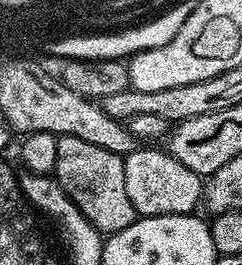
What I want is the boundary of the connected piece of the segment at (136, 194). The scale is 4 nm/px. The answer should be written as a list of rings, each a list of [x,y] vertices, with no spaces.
[[[138,146],[129,156],[124,157],[124,173],[126,174],[126,194],[130,198],[130,206],[134,206],[137,217],[141,216],[186,216],[197,211],[196,203],[202,200],[202,178],[190,170],[190,166],[182,166],[171,151],[160,146]]]

